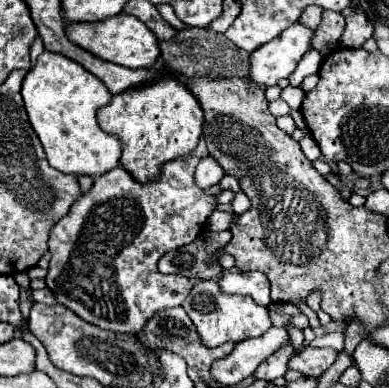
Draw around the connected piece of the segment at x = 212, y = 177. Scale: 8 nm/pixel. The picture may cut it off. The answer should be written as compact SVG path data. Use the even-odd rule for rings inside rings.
M206 156L196 168L194 182L198 188L210 188L210 186L218 184L222 176L224 176L224 170L218 166L218 162L214 162L214 160L210 160L210 156Z

